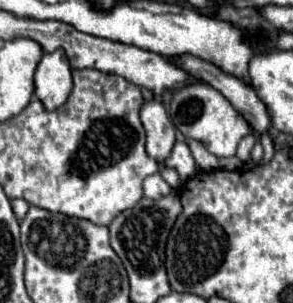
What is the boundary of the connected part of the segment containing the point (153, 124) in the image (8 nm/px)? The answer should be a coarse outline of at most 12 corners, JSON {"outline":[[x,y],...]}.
{"outline":[[160,102],[140,110],[146,152],[164,162],[174,148],[174,124]]}

